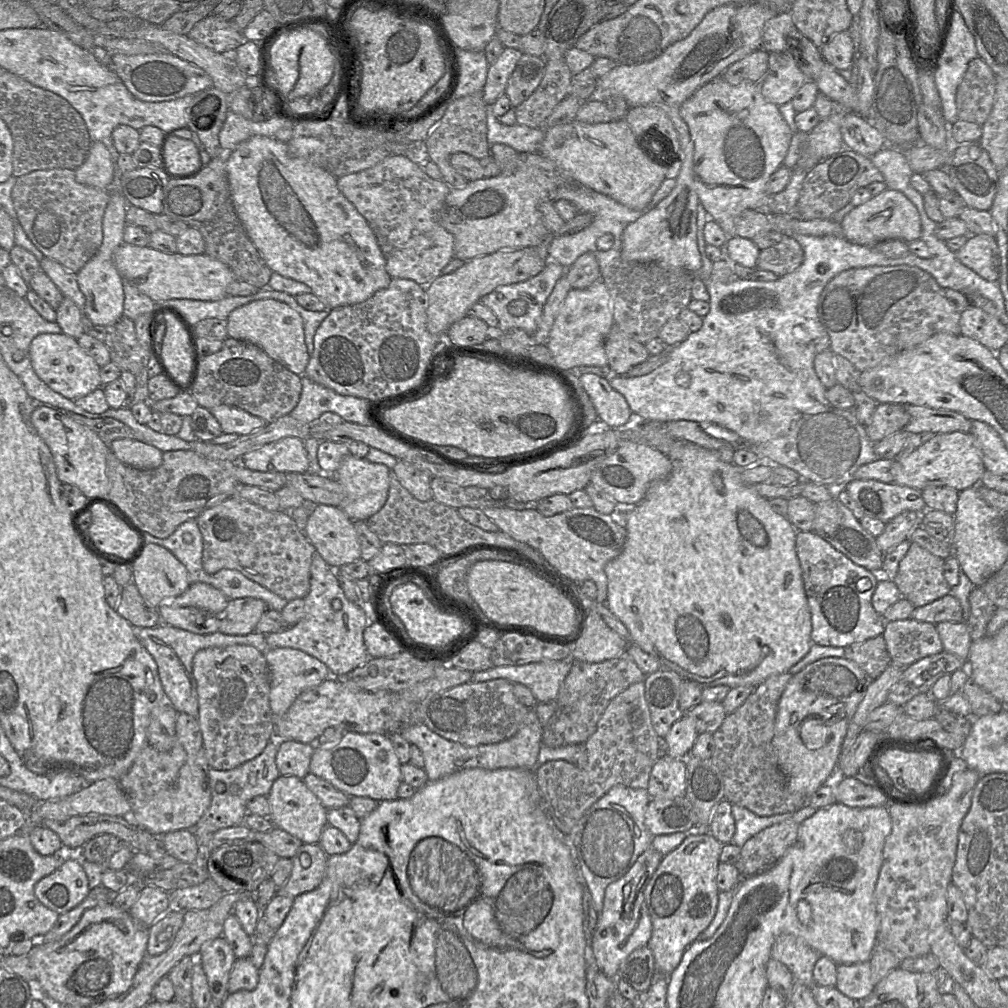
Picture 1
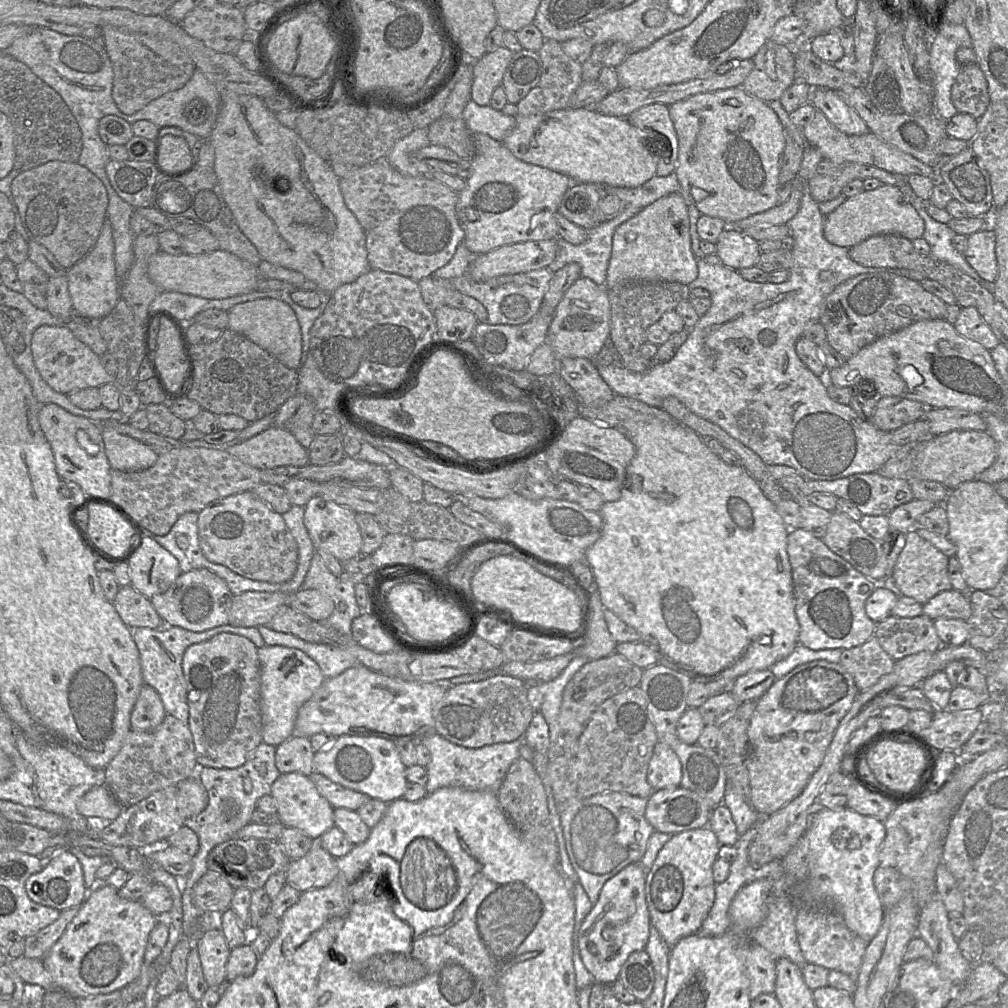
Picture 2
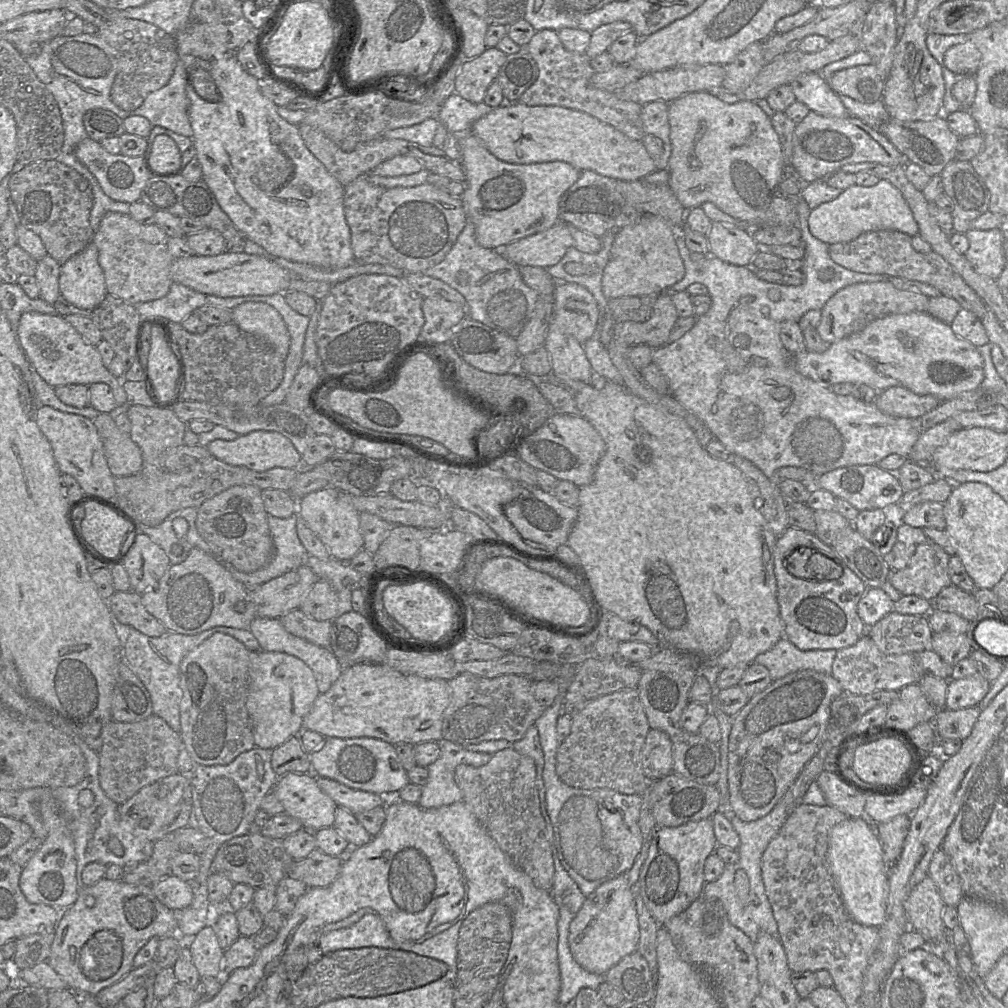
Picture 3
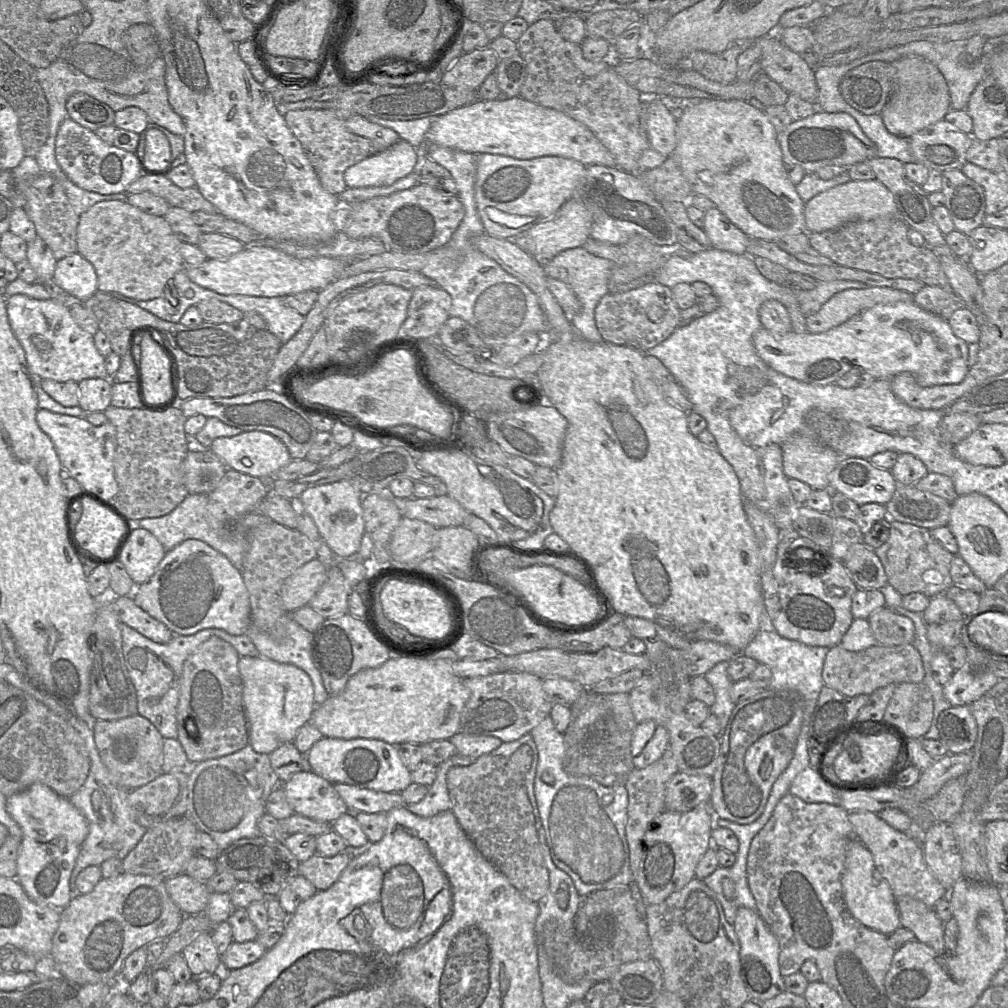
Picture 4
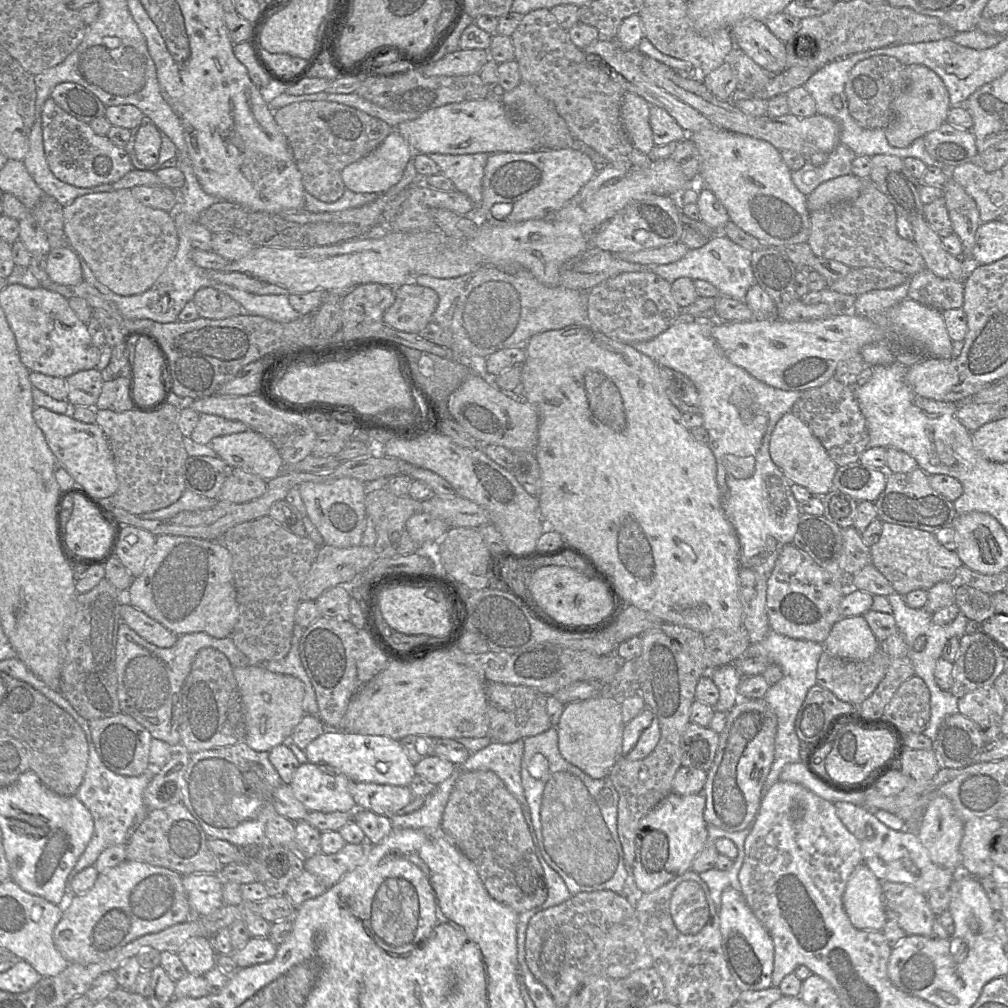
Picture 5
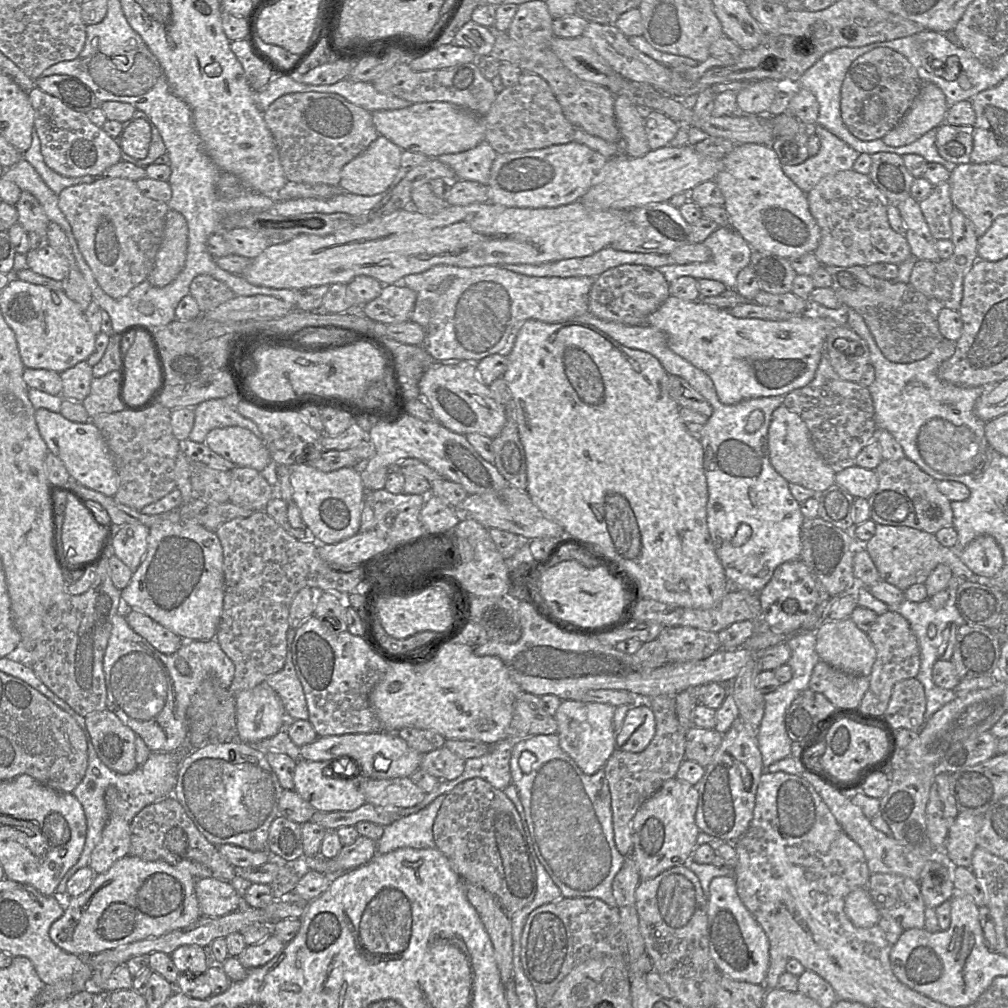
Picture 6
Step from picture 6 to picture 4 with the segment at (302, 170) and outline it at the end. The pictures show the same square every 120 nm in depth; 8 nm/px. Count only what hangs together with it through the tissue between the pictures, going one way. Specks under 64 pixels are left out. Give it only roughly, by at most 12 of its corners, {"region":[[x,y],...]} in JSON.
{"region":[[332,109],[284,119],[322,187],[400,140],[389,128]]}

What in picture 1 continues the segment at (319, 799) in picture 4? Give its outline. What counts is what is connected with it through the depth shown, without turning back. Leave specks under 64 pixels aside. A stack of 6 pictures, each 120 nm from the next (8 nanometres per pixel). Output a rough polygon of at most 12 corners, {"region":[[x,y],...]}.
{"region":[[280,775],[267,799],[273,825],[318,844],[327,810],[303,779]]}

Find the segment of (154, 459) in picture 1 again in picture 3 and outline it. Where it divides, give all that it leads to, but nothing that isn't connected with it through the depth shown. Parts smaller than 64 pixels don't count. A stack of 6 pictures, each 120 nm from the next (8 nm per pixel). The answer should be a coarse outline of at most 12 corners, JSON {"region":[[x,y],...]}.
{"region":[[109,413],[94,425],[114,477],[140,472],[141,449]]}

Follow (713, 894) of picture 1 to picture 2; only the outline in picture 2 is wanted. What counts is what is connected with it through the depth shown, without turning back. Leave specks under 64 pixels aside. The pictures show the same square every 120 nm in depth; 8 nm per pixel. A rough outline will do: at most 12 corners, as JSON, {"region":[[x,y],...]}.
{"region":[[671,835],[646,874],[651,924],[672,947],[715,900],[717,836]]}

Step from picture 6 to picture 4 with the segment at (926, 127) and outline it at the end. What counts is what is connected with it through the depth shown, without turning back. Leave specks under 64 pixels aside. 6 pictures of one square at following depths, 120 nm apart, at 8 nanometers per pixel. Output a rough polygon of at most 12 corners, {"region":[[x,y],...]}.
{"region":[[904,57],[881,116],[909,138],[944,119],[949,89],[937,66]]}

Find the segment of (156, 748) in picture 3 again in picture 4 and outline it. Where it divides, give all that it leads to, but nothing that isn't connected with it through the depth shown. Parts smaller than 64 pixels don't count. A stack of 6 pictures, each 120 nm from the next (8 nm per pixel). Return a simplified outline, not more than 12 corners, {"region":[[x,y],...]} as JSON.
{"region":[[145,717],[97,720],[101,761],[133,790],[163,773],[164,738]]}

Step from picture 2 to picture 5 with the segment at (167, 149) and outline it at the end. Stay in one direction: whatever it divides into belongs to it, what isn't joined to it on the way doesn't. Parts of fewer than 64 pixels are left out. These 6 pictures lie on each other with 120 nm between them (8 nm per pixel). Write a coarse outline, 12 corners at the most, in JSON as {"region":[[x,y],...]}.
{"region":[[154,123],[130,130],[125,151],[141,165],[158,162],[161,131]]}

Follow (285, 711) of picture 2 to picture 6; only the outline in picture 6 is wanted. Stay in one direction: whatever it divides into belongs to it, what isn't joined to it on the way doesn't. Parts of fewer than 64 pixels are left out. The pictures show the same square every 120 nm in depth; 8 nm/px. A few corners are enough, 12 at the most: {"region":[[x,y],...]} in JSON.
{"region":[[266,682],[236,695],[238,740],[271,738],[289,721]]}

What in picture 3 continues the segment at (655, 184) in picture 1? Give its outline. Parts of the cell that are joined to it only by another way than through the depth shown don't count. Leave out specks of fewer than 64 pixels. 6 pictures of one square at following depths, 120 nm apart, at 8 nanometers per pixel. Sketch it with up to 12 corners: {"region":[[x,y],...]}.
{"region":[[498,106],[471,133],[511,164],[563,161],[627,182],[641,140],[562,106]]}

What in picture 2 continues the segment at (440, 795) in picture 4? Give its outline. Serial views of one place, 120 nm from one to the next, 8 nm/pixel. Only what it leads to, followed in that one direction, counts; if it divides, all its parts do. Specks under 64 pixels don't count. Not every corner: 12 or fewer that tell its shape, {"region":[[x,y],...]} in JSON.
{"region":[[437,733],[427,794],[444,787],[496,793],[521,757],[524,734],[480,748]]}

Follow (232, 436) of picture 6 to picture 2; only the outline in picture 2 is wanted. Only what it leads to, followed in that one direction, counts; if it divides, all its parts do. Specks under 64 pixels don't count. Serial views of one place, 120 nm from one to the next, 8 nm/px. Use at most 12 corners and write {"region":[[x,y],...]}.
{"region":[[274,425],[226,450],[259,470],[309,464],[308,449]]}

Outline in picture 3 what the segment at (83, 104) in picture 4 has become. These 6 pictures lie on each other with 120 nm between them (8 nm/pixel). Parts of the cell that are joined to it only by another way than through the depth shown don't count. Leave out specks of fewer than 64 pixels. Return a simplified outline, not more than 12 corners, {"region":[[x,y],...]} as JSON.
{"region":[[105,109],[83,117],[88,137],[100,143],[125,132],[123,120]]}

